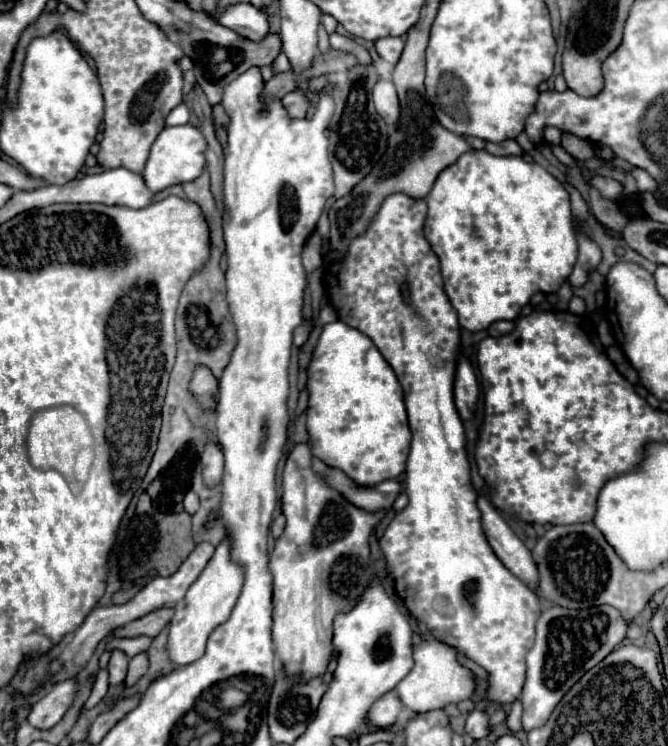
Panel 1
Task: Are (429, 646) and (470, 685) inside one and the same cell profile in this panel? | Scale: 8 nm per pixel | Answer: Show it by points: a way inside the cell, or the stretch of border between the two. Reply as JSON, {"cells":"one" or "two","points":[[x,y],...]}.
{"cells":"one","points":[[453,687]]}

